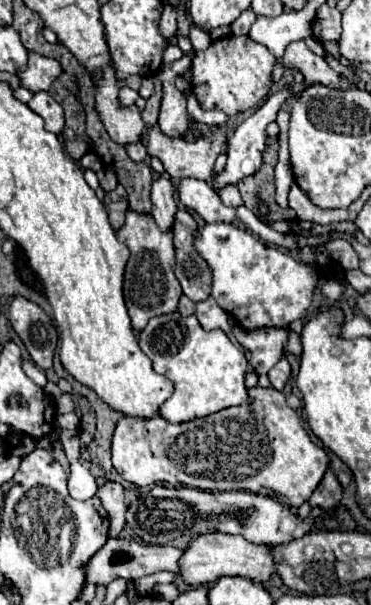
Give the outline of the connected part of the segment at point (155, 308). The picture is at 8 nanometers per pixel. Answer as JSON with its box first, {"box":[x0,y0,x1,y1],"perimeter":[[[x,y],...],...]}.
{"box":[117,212,181,332],"perimeter":[[[127,212],[127,220],[123,228],[117,230],[117,240],[127,244],[131,252],[131,258],[125,270],[123,294],[125,294],[125,304],[131,316],[131,328],[135,332],[141,332],[151,318],[159,314],[177,312],[181,286],[173,274],[175,270],[175,252],[173,252],[173,242],[171,242],[173,234],[171,232],[163,234],[155,226],[155,220],[149,214],[141,216],[135,212]]]}

